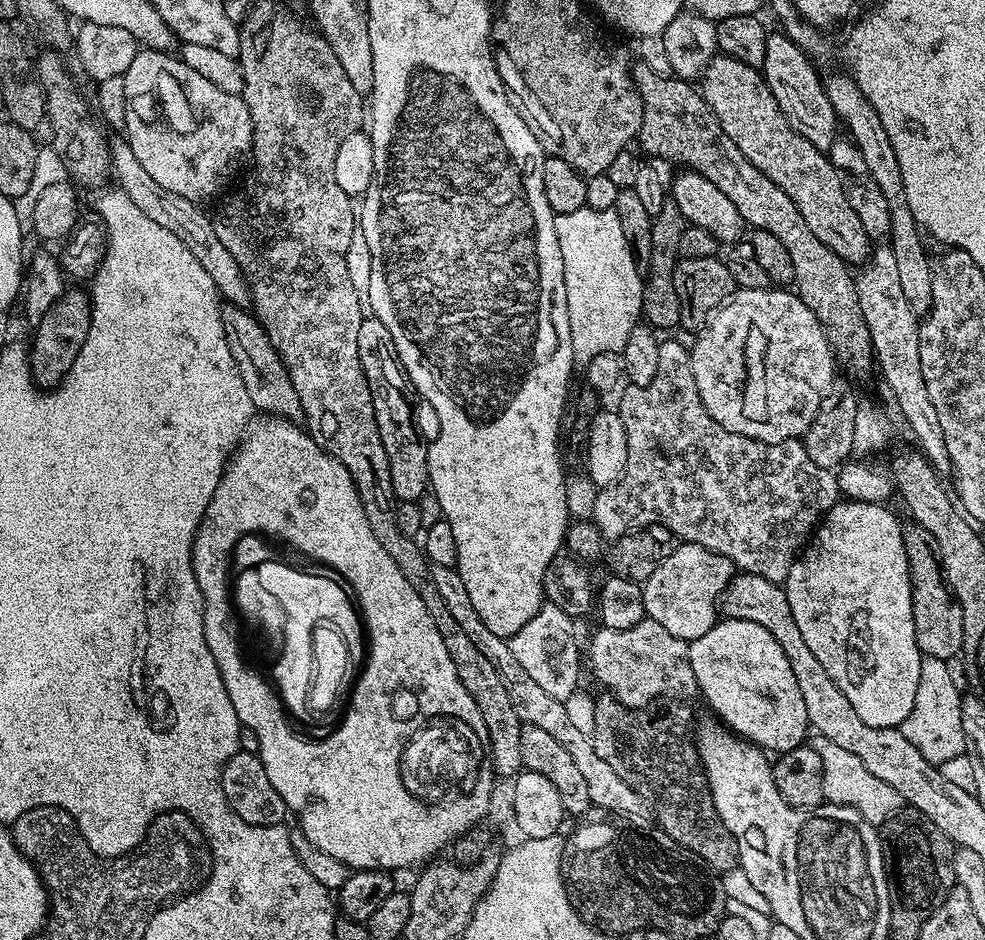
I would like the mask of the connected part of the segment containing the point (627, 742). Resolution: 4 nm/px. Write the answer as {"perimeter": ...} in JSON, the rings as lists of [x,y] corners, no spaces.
{"perimeter":[[[604,694],[596,700],[594,710],[594,730],[592,745],[598,758],[610,762],[610,766],[649,805],[656,807],[656,820],[659,831],[665,832],[670,839],[678,842],[686,850],[690,850],[703,864],[708,865],[713,872],[723,874],[731,868],[735,869],[740,862],[738,842],[730,830],[726,830],[726,822],[718,814],[714,806],[714,798],[710,794],[708,779],[700,764],[700,755],[696,749],[696,741],[690,728],[684,724],[676,724],[672,716],[643,716],[640,710],[625,708],[619,700]]]}

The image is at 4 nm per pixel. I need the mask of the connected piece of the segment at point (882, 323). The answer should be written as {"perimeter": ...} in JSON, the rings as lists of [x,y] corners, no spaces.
{"perimeter":[[[873,247],[859,272],[855,277],[858,302],[862,306],[862,316],[866,318],[866,326],[870,330],[872,354],[878,365],[878,372],[880,368],[885,386],[892,391],[909,430],[916,435],[915,443],[919,451],[923,452],[937,472],[947,473],[950,465],[946,442],[942,438],[942,424],[938,422],[938,410],[934,410],[934,402],[930,402],[926,381],[922,379],[922,358],[918,358],[918,313],[910,306],[910,302],[906,302],[906,293],[902,291],[902,282],[898,279],[898,262],[894,259],[891,247]]]}

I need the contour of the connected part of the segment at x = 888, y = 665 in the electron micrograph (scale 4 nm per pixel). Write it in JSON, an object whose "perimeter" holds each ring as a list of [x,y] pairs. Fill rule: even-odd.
{"perimeter":[[[841,499],[833,508],[824,513],[817,529],[812,533],[806,547],[790,566],[790,574],[782,585],[786,598],[790,602],[790,610],[794,613],[794,622],[798,622],[798,630],[802,630],[802,642],[810,646],[810,654],[818,658],[822,670],[830,674],[834,686],[846,694],[846,702],[854,706],[854,714],[866,722],[866,726],[875,728],[899,729],[900,724],[914,710],[914,694],[918,694],[918,678],[922,653],[914,638],[914,614],[912,613],[912,583],[906,562],[906,546],[902,542],[902,520],[884,504],[867,504],[861,500]]]}

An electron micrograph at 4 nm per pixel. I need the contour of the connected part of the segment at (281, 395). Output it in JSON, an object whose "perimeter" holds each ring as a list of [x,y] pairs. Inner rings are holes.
{"perimeter":[[[225,303],[220,309],[220,317],[224,323],[222,331],[226,334],[228,355],[234,358],[236,372],[242,374],[244,395],[250,398],[253,409],[259,413],[268,414],[275,410],[296,418],[301,415],[298,394],[290,382],[290,374],[281,362],[276,348],[267,332],[261,327],[260,321],[249,311],[237,308],[235,304]]]}

